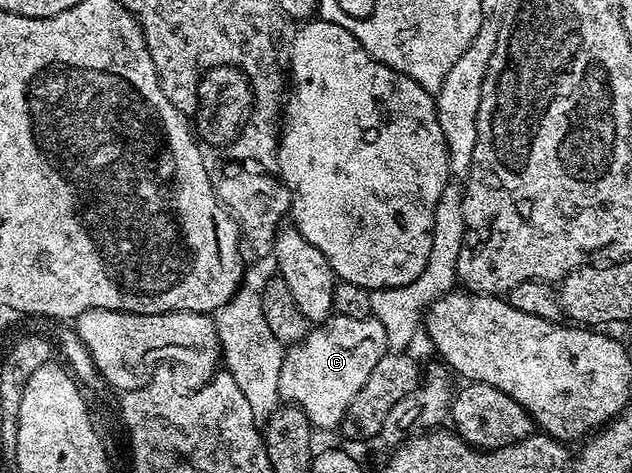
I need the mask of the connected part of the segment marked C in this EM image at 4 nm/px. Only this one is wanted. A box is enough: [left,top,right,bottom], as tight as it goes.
[279,314,388,431]

